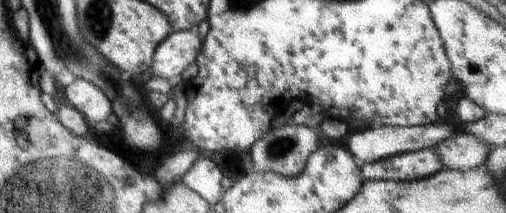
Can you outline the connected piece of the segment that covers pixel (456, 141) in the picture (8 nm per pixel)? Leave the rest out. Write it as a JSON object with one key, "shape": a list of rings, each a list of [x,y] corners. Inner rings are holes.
{"shape":[[[453,132],[453,136],[433,148],[445,169],[463,171],[484,166],[490,146],[466,132]]]}

